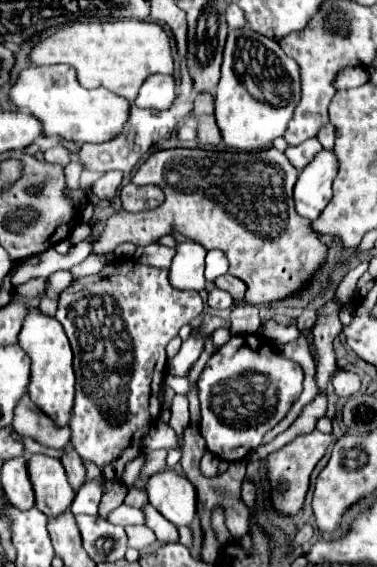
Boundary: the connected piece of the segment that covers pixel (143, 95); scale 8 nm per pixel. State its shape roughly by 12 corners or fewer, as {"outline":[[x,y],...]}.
{"outline":[[152,74],[140,86],[138,108],[164,110],[172,104],[172,76]]}

